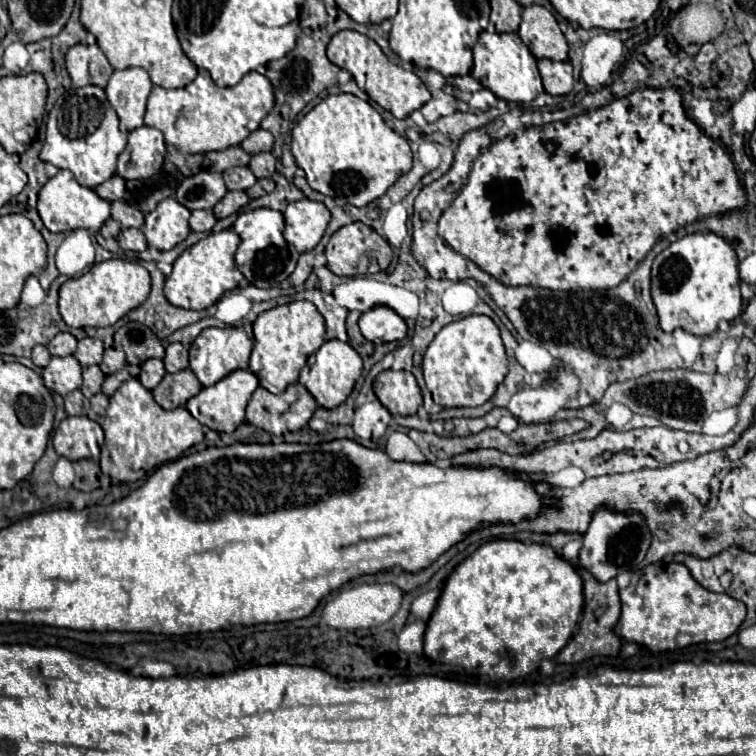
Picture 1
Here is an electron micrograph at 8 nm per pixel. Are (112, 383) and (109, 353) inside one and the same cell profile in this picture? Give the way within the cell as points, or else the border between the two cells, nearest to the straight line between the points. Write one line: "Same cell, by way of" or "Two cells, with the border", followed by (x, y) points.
Two cells, with the border (105, 376), (111, 376), (112, 374), (119, 372), (123, 367), (126, 366)

